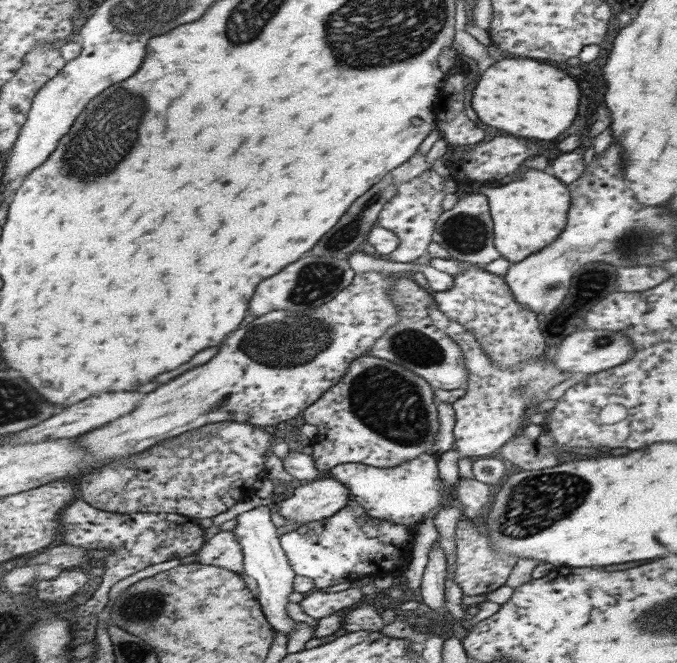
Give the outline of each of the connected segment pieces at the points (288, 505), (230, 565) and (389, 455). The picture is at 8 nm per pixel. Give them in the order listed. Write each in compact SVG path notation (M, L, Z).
M333 477L300 485L294 494L279 500L276 509L287 523L298 526L329 518L351 502L351 489Z
M233 529L221 531L205 543L200 550L197 562L209 566L227 568L238 574L244 573L243 546L239 543L239 537Z
M371 354L355 360L343 380L311 404L302 417L318 428L311 447L319 471L347 463L396 468L421 454L437 455L434 447L440 438L441 419L435 388L419 373Z

